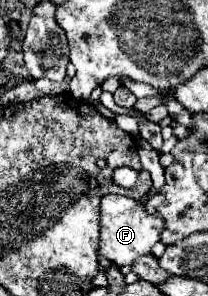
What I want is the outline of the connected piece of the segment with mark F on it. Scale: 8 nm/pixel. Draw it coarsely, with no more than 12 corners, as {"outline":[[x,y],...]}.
{"outline":[[117,194],[99,204],[99,266],[125,266],[159,242],[163,218]]}

